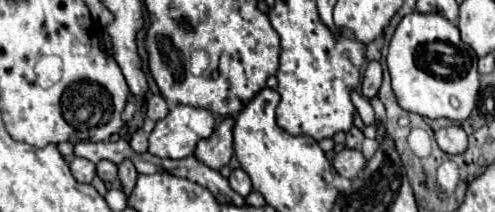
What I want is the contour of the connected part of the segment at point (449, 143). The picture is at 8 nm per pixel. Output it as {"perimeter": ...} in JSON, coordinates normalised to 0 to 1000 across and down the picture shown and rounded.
{"perimeter":[[[907,594],[907,604],[883,613],[879,660],[883,660],[887,698],[903,726],[931,726],[943,708],[943,632],[927,594]]]}

